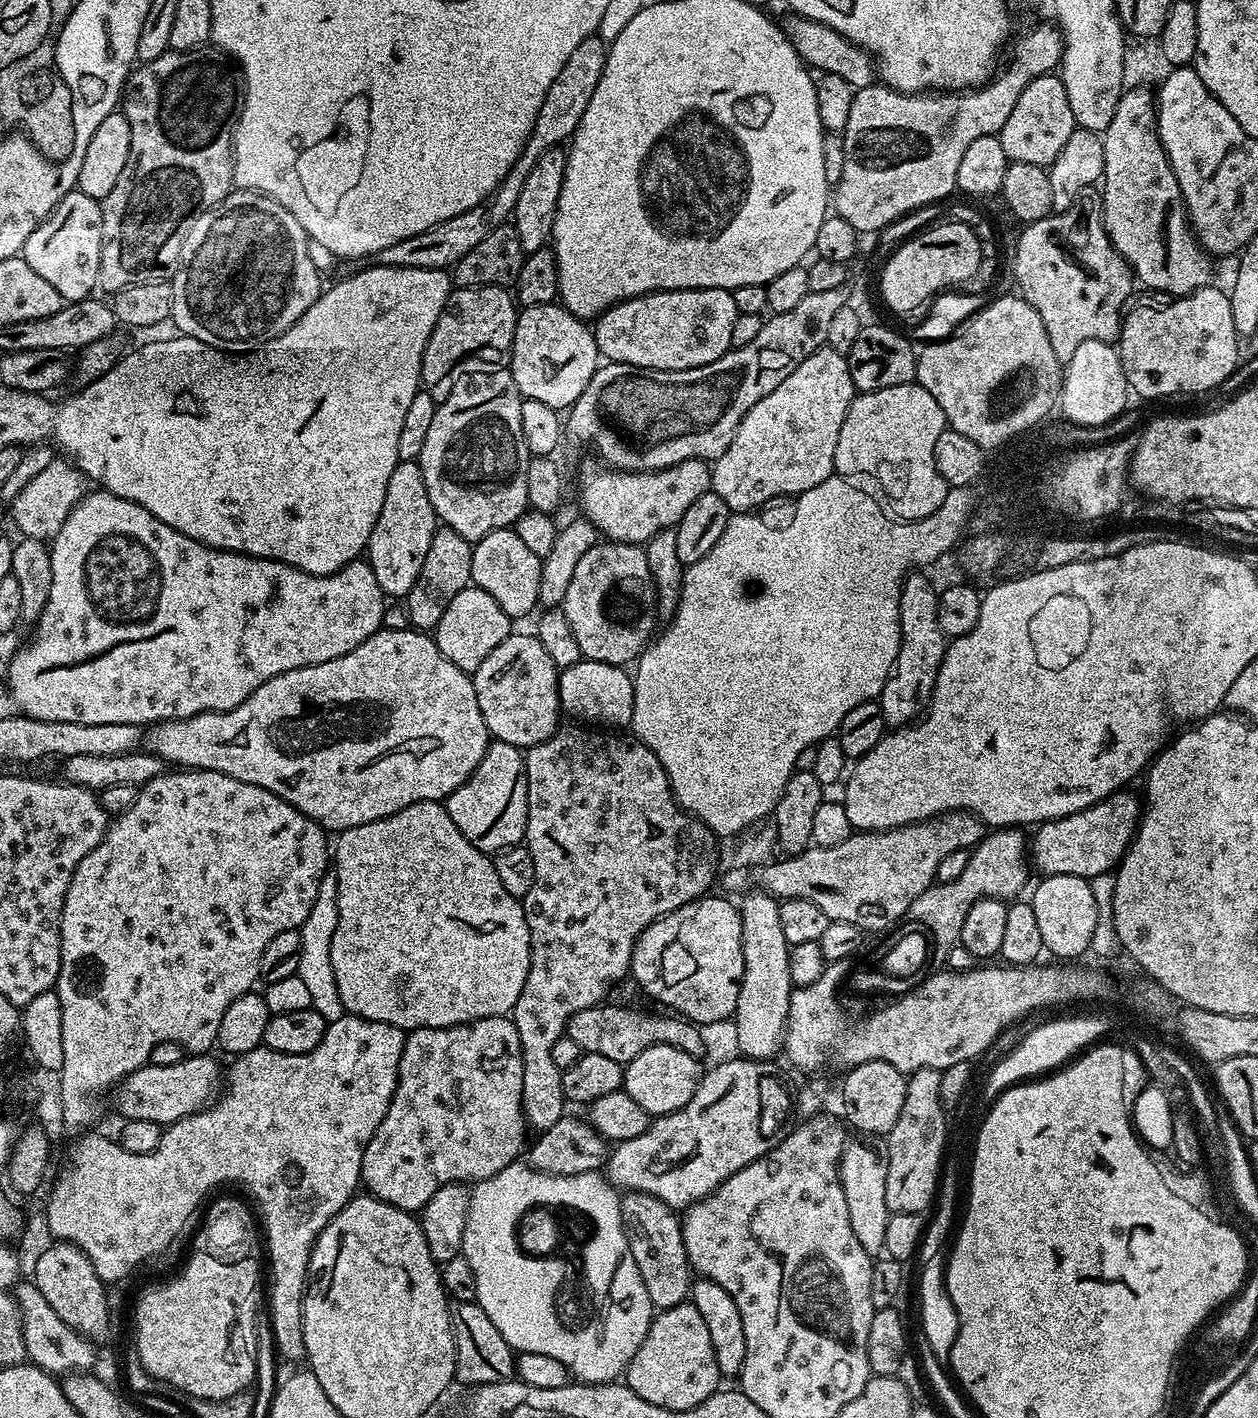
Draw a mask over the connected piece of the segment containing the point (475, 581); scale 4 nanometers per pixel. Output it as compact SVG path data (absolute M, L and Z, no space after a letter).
M499 528L472 544L472 584L486 590L486 594L490 594L490 598L494 598L508 616L528 616L532 611L535 613L540 604L538 582L542 582L541 559L534 550L524 545L515 530Z

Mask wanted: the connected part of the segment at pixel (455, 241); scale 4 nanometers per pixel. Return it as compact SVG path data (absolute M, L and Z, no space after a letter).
M599 35L588 36L570 54L566 66L558 78L546 90L546 98L542 102L542 110L538 110L538 118L534 118L534 130L530 130L530 138L522 150L522 154L510 166L506 178L498 182L496 189L486 197L478 206L470 210L462 210L462 214L454 214L446 222L426 230L422 234L414 234L414 238L402 238L402 242L394 242L394 246L386 246L386 250L377 252L374 260L382 266L394 266L395 268L442 268L451 269L486 234L498 230L498 226L509 223L512 218L514 206L518 206L518 197L522 194L522 185L525 184L530 170L546 154L546 150L561 147L565 142L571 141L572 135L576 133L578 122L582 122L582 114L586 114L586 105L590 103L590 97L594 95L594 89L598 87L598 78L602 78L602 70L606 66L608 57L608 44L599 40Z

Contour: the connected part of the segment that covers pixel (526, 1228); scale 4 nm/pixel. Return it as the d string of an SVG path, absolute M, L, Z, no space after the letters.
M517 1162L506 1166L506 1170L479 1181L471 1189L471 1194L462 1254L466 1262L470 1262L470 1270L474 1270L475 1303L482 1310L486 1310L490 1322L498 1326L498 1334L502 1334L502 1338L506 1338L506 1342L517 1353L546 1354L550 1358L558 1358L558 1362L562 1362L562 1366L568 1371L569 1377L575 1378L579 1383L611 1384L619 1381L627 1373L628 1364L634 1354L638 1354L638 1346L642 1346L642 1338L646 1338L654 1315L650 1294L646 1294L646 1286L642 1286L642 1274L638 1274L634 1254L630 1254L630 1246L624 1239L624 1223L620 1213L621 1193L599 1171L555 1176L539 1172L527 1163Z

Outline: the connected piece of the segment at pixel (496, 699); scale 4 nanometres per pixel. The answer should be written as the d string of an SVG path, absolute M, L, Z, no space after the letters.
M513 632L500 642L472 674L478 708L489 735L521 750L548 740L560 726L559 673L535 633Z

